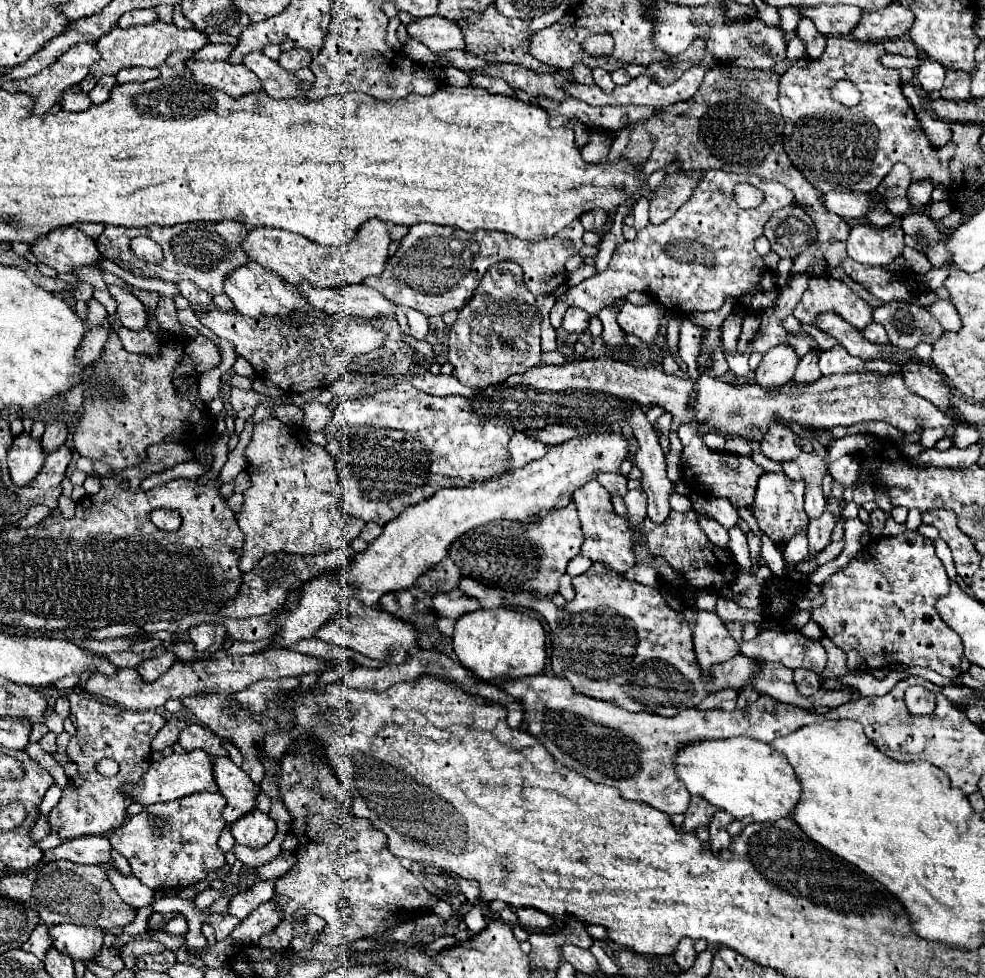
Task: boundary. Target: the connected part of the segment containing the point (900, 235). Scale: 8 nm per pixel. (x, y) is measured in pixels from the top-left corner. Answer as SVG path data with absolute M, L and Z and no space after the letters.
M854 225L848 237L848 257L852 257L858 263L864 265L888 265L892 259L900 257L904 249L904 231L900 225L888 225L888 227L874 227L874 225Z

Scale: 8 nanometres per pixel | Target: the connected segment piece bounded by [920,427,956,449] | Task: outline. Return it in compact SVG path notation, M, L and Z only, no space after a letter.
M928 427L928 429L922 433L920 443L922 443L926 449L932 449L932 447L936 445L936 441L940 441L940 439L944 439L944 437L948 437L948 439L952 439L952 441L954 441L956 431L944 431L942 427L936 427L936 429Z

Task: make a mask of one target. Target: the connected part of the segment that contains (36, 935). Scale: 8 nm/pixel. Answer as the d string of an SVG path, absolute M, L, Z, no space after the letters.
M40 923L40 925L32 931L30 939L28 939L20 949L28 951L28 953L34 953L40 961L44 961L44 955L46 955L46 951L48 951L50 947L52 947L52 937L48 935L48 925Z

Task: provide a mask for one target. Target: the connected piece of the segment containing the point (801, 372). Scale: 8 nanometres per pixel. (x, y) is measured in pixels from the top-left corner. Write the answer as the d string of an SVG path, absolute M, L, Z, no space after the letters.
M818 347L816 351L808 351L800 363L798 363L798 369L794 373L794 381L796 383L808 383L808 381L816 381L822 373L818 369L818 357L820 357L822 349Z

